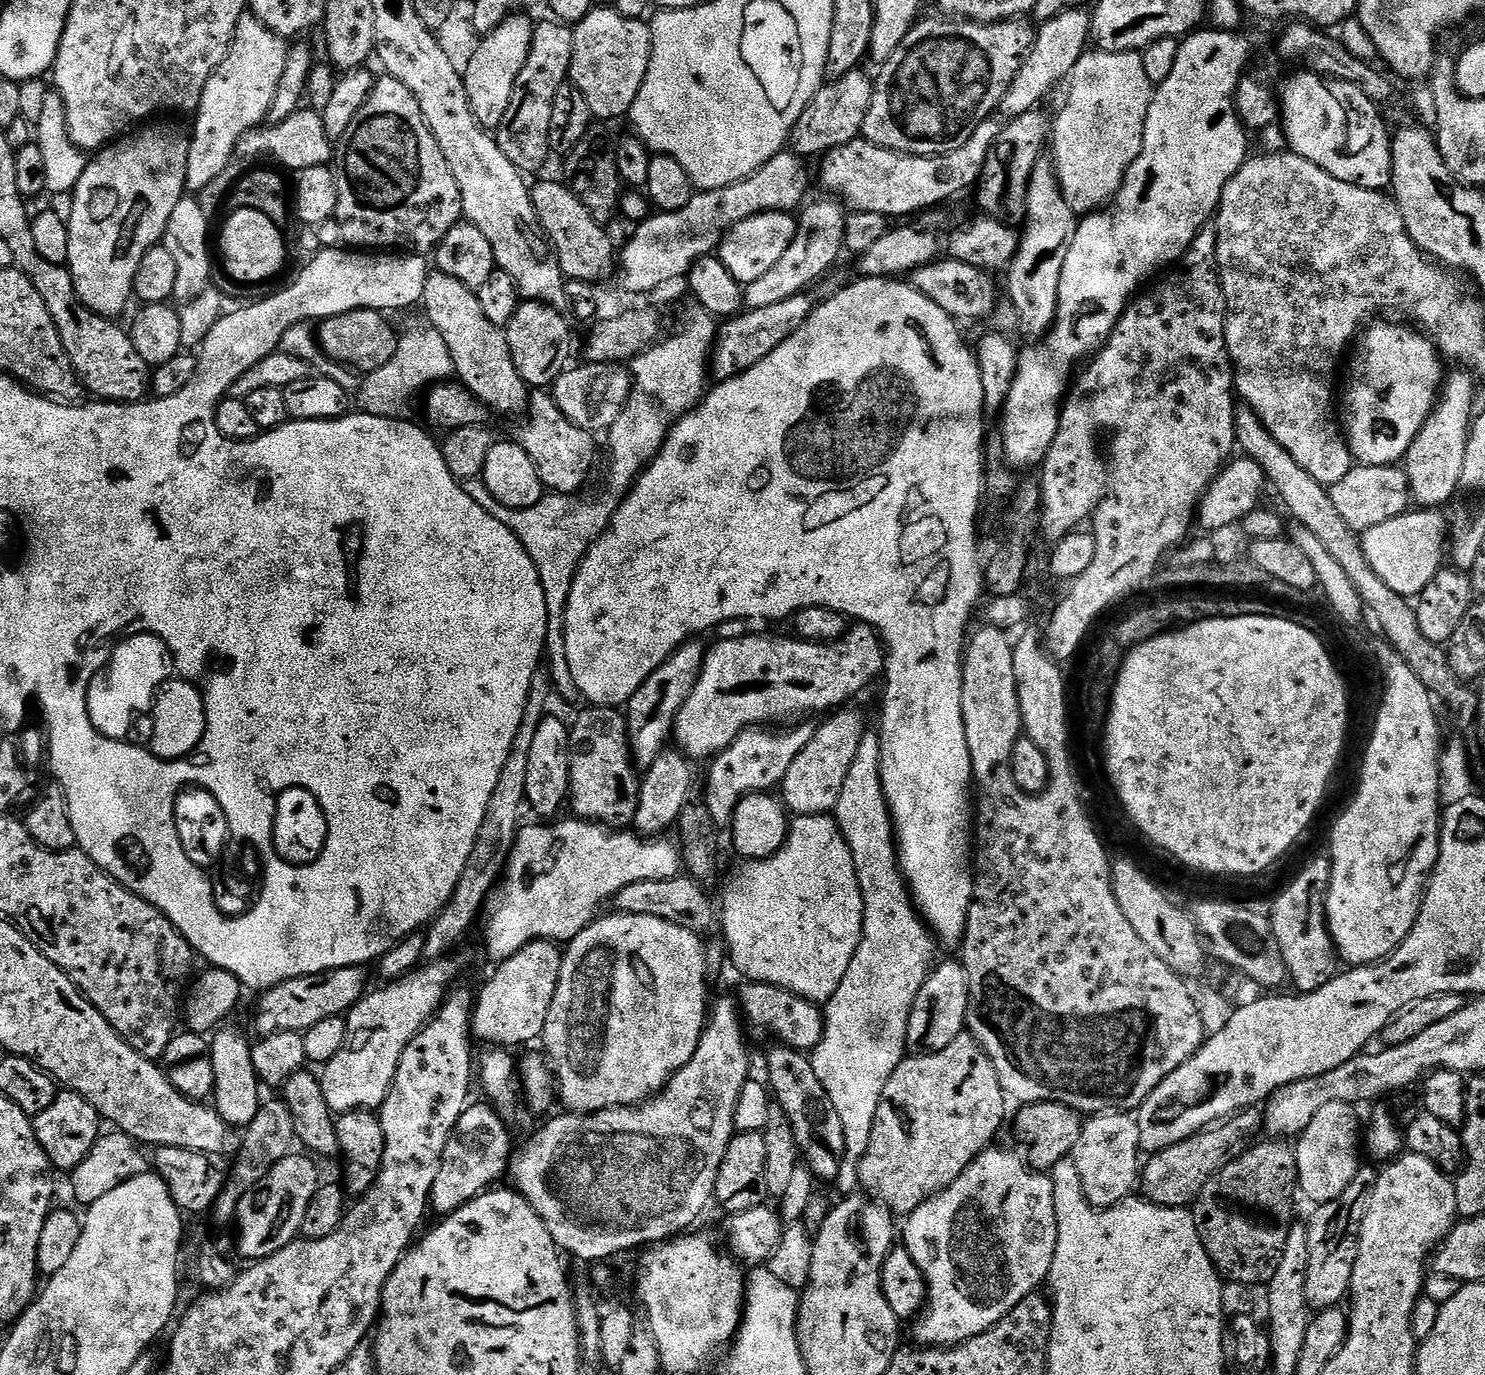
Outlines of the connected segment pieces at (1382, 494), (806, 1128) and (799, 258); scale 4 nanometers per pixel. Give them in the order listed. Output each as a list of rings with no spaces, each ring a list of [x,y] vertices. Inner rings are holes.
[[[1391,464],[1353,466],[1342,482],[1331,485],[1330,495],[1338,514],[1346,518],[1346,526],[1350,526],[1357,534],[1369,532],[1374,526],[1382,526],[1382,522],[1398,518],[1410,508],[1408,475],[1403,467]]]
[[[775,1046],[768,1052],[768,1076],[766,1083],[775,1103],[784,1111],[788,1124],[792,1127],[792,1136],[796,1139],[803,1163],[812,1169],[817,1181],[836,1180],[840,1176],[840,1160],[846,1153],[846,1134],[842,1131],[842,1118],[834,1110],[826,1086],[818,1082],[814,1074],[811,1055],[799,1052],[796,1048]]]
[[[824,199],[828,200],[820,200],[817,204],[809,203],[799,213],[796,221],[797,234],[793,244],[786,250],[786,254],[783,254],[782,258],[766,274],[762,275],[762,278],[746,286],[744,303],[748,308],[774,306],[778,302],[786,302],[786,298],[794,298],[807,293],[808,287],[819,276],[826,275],[835,266],[840,252],[845,251],[844,231],[848,216],[845,205],[839,199]]]

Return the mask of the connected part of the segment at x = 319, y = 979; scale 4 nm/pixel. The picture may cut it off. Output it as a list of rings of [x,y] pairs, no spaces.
[[[363,967],[335,968],[310,974],[299,980],[283,980],[278,986],[267,989],[256,1004],[256,1028],[261,1037],[275,1032],[304,1033],[310,1026],[326,1018],[344,1016],[369,991],[368,976]]]

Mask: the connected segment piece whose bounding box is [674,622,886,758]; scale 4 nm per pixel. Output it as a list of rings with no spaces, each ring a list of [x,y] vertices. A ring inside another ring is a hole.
[[[853,623],[843,638],[829,644],[815,644],[792,634],[787,635],[740,636],[737,640],[724,640],[703,653],[704,665],[698,682],[676,715],[674,744],[679,751],[689,758],[715,758],[750,728],[784,726],[807,717],[804,716],[807,712],[828,714],[847,705],[844,703],[851,696],[858,695],[875,676],[883,673],[886,649],[876,629],[868,624]]]

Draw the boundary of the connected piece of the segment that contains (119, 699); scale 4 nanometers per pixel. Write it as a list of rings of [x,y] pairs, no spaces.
[[[121,630],[117,639],[126,636],[128,640],[118,648],[118,652],[108,650],[103,654],[101,663],[85,685],[86,714],[89,716],[89,727],[100,728],[104,734],[120,736],[122,742],[142,743],[144,728],[134,726],[132,722],[142,718],[145,725],[154,720],[153,694],[162,694],[162,682],[182,682],[182,674],[176,672],[181,668],[178,654],[171,651],[171,643],[155,633],[154,630],[138,630],[128,633]]]

